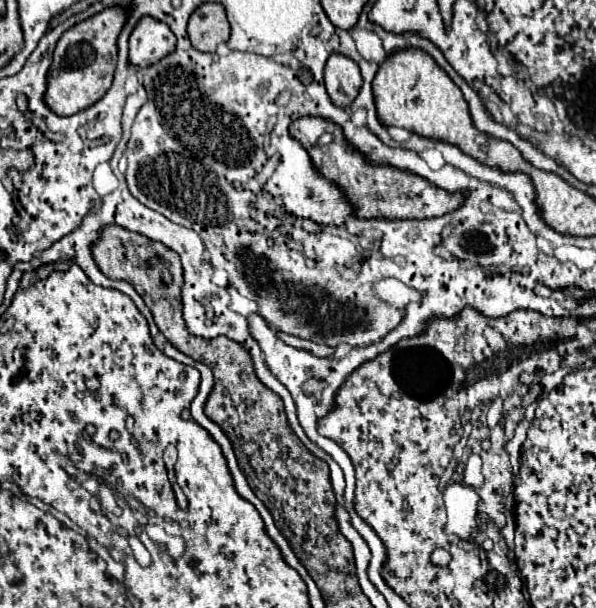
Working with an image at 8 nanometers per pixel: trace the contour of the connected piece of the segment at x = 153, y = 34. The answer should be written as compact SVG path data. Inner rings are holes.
M143 17L129 37L129 61L137 67L149 67L175 51L173 31L151 17Z

